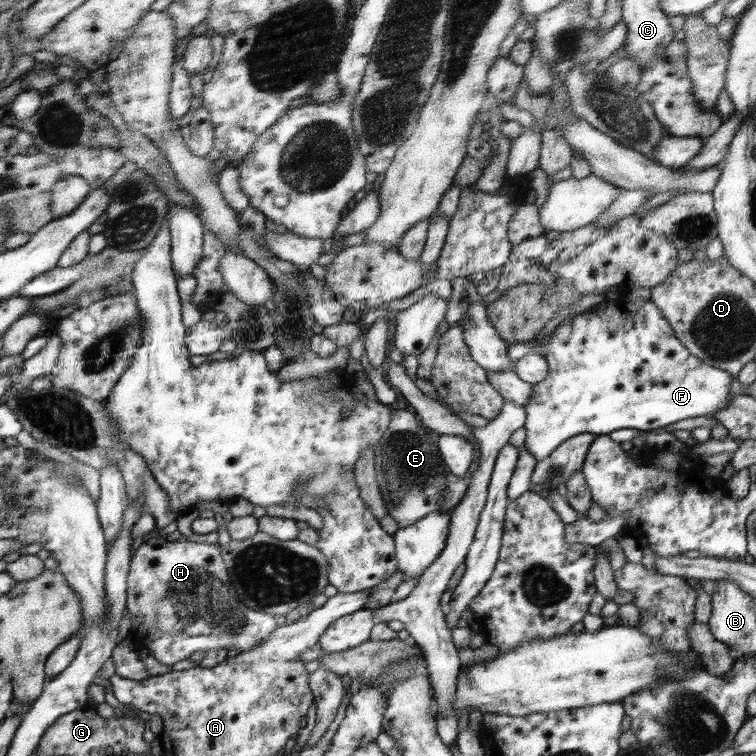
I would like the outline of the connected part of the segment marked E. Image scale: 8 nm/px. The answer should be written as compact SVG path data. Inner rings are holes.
M395 408L388 428L375 445L376 480L387 514L400 527L410 526L431 512L450 512L467 491L468 480L452 474L442 462L436 443L431 441L435 438L439 438L436 432L422 426L413 409Z

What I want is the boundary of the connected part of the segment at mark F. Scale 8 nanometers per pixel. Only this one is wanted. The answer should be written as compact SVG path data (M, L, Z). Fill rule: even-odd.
M622 292L619 298L605 299L591 310L572 317L572 323L560 323L546 344L543 355L548 363L548 376L532 386L531 399L524 406L527 414L524 446L537 462L579 434L608 435L622 428L662 430L678 420L711 416L729 404L730 384L735 376L694 356L675 335L663 312L650 299L644 300L633 293Z

